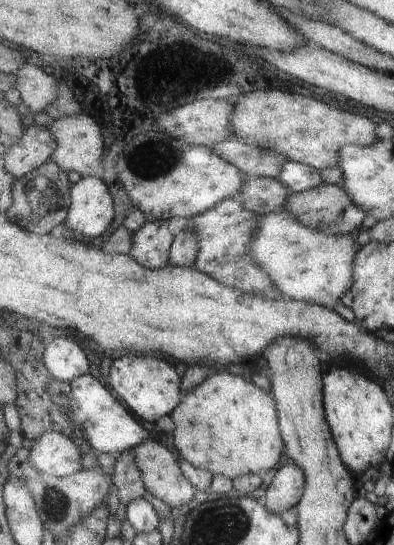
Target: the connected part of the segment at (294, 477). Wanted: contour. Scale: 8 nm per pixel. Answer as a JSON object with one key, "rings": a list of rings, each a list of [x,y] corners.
{"rings":[[[291,462],[279,470],[265,495],[265,503],[269,512],[283,514],[289,508],[298,506],[307,492],[307,476],[305,470]]]}

